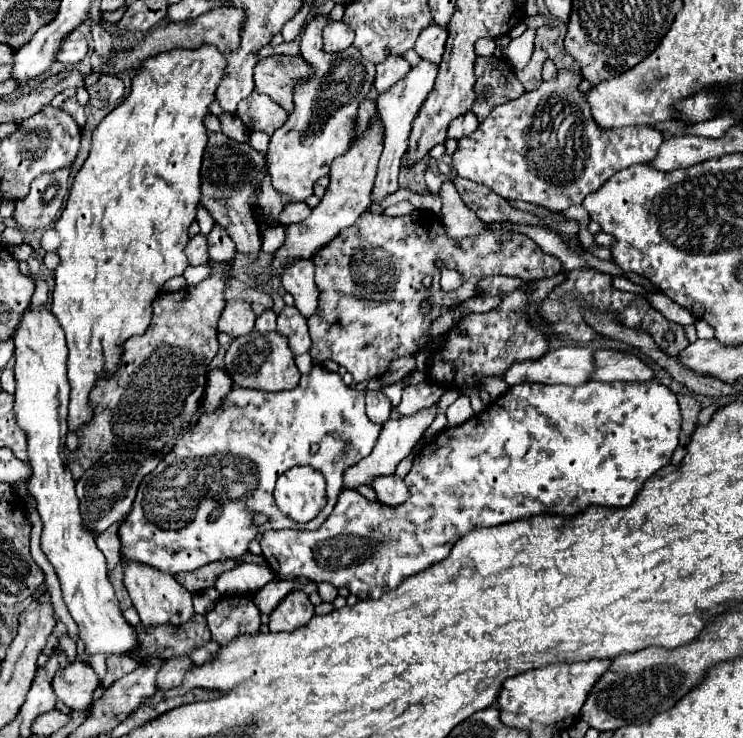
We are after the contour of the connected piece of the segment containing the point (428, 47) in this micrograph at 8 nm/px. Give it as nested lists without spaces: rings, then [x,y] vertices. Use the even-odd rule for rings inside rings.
[[[432,23],[432,25],[428,25],[428,27],[418,35],[418,41],[416,41],[414,49],[416,49],[416,53],[418,53],[422,59],[440,63],[442,53],[444,53],[446,37],[448,37],[446,27],[440,27],[440,25]]]

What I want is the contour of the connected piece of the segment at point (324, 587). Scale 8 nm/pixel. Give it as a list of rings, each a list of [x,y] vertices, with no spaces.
[[[318,583],[318,593],[320,593],[322,601],[332,603],[336,599],[336,595],[338,595],[338,589],[334,585],[330,585],[330,583]]]

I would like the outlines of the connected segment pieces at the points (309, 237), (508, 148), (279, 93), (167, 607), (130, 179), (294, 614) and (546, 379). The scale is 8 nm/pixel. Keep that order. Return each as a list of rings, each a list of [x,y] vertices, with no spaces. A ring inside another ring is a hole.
[[[380,121],[378,125],[370,125],[370,129],[366,129],[366,137],[362,137],[362,141],[354,141],[354,145],[350,145],[342,157],[334,159],[334,165],[330,169],[330,185],[324,197],[320,199],[320,205],[304,221],[286,227],[286,243],[276,251],[276,259],[266,269],[266,273],[258,277],[258,281],[270,279],[274,271],[286,265],[286,261],[302,257],[312,259],[312,255],[320,247],[332,241],[342,229],[356,223],[356,219],[370,207],[370,193],[378,169],[378,159],[382,153],[382,141],[384,141],[384,125]]]
[[[558,69],[556,77],[550,81],[542,81],[538,89],[526,91],[514,101],[494,107],[486,121],[480,123],[478,131],[458,139],[458,149],[452,155],[452,167],[456,169],[456,173],[464,179],[490,187],[494,193],[508,201],[526,201],[536,207],[544,207],[550,213],[562,213],[570,205],[580,205],[588,193],[598,191],[606,183],[606,179],[610,179],[620,169],[636,163],[650,163],[662,143],[660,131],[648,125],[622,127],[618,131],[600,129],[590,113],[590,107],[582,99],[582,91],[578,91],[580,81],[580,73]],[[552,99],[556,99],[556,103],[564,111],[554,111],[554,107],[548,107],[554,103]]]
[[[272,55],[260,59],[254,67],[254,89],[262,95],[272,97],[288,113],[294,109],[292,85],[296,79],[310,75],[310,67],[300,55]]]
[[[122,561],[122,565],[124,565],[124,587],[128,589],[128,595],[146,627],[164,623],[180,625],[194,615],[192,595],[182,585],[178,585],[170,573],[162,573],[148,565],[138,565],[136,561]]]
[[[204,45],[196,51],[188,51],[188,49],[174,49],[168,53],[160,53],[158,57],[152,57],[150,61],[144,63],[144,67],[138,71],[138,75],[132,79],[132,91],[130,95],[124,99],[124,103],[120,103],[112,113],[108,113],[100,125],[94,129],[92,133],[92,149],[90,155],[86,159],[86,163],[82,165],[82,169],[76,173],[74,177],[74,185],[70,191],[70,197],[66,201],[66,207],[60,215],[60,219],[54,223],[52,229],[48,229],[42,237],[42,247],[44,251],[54,251],[60,257],[58,267],[54,269],[54,291],[52,291],[52,313],[56,315],[56,319],[60,321],[64,333],[66,333],[66,345],[68,345],[68,379],[70,379],[70,415],[68,415],[68,429],[72,433],[76,433],[82,425],[90,423],[92,419],[92,407],[88,403],[88,393],[92,391],[92,387],[96,385],[96,381],[100,377],[112,377],[118,371],[120,365],[120,355],[122,355],[122,345],[138,333],[144,333],[150,325],[152,319],[152,301],[158,297],[162,285],[176,277],[182,275],[182,271],[188,267],[188,259],[184,255],[184,247],[188,243],[188,227],[196,217],[196,205],[200,201],[200,163],[202,163],[202,155],[204,155],[204,147],[208,141],[206,135],[206,127],[204,127],[204,117],[208,115],[208,105],[214,99],[216,87],[220,83],[220,79],[224,77],[224,69],[226,69],[226,59],[224,55],[214,49],[212,45]]]
[[[290,591],[278,607],[270,613],[268,627],[272,633],[278,631],[294,631],[302,625],[306,625],[314,617],[314,605],[310,603],[308,595],[304,591]]]
[[[566,345],[554,351],[548,351],[544,357],[538,361],[520,361],[518,365],[510,365],[504,373],[504,381],[512,385],[522,385],[522,383],[564,383],[564,385],[580,385],[590,379],[590,373],[594,371],[594,361],[592,361],[592,349],[588,347],[574,347]]]

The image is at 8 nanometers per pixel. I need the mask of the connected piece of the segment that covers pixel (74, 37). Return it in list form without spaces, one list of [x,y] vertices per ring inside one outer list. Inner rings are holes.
[[[76,29],[74,33],[66,35],[66,41],[62,41],[62,53],[58,53],[58,61],[66,65],[80,63],[88,53],[88,43],[84,35]]]

